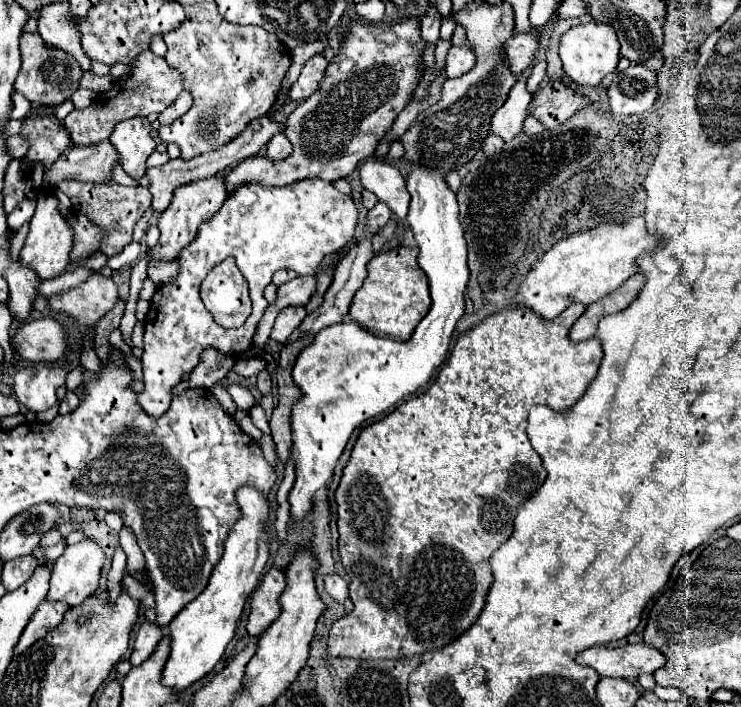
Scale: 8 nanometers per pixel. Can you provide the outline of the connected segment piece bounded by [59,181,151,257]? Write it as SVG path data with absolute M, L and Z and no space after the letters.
M65 181L59 185L59 189L71 199L71 209L73 211L83 211L89 215L97 225L105 227L109 231L109 237L103 243L103 253L109 257L119 255L125 245L133 241L133 227L135 223L143 217L143 213L151 205L151 193L147 187L123 187L117 183L75 183L75 181Z

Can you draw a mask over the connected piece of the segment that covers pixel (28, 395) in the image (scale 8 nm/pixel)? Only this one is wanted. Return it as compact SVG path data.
M49 364L23 367L13 377L15 397L29 411L45 411L57 403L55 391L65 385L65 375L67 367L49 367Z

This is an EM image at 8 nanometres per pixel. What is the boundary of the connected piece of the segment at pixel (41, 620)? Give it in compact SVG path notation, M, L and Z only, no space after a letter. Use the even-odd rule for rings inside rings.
M45 599L37 607L35 615L29 619L29 623L27 623L27 627L25 627L25 631L23 631L17 647L15 647L15 655L21 653L21 651L25 651L37 639L43 639L63 619L63 615L65 615L67 609L69 609L67 603L49 603L49 599Z

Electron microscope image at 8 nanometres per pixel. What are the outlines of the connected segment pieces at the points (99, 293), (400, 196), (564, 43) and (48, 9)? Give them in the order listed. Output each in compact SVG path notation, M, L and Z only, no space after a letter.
M99 273L89 277L83 285L55 295L47 297L51 303L51 309L65 311L73 317L77 317L81 333L85 335L91 327L97 325L99 317L105 315L115 303L117 303L117 287L113 279L107 279Z
M369 157L359 165L359 175L361 185L375 193L379 201L387 203L389 209L403 221L409 209L409 193L405 189L403 175L393 165L375 157Z
M595 21L587 25L577 25L571 27L567 33L561 35L559 43L559 57L563 61L563 71L565 77L569 77L577 85L587 85L587 87L597 87L601 79L609 73L615 71L617 61L619 61L619 41L611 25L597 25Z
M45 5L39 17L39 35L45 43L71 53L83 71L89 71L91 59L85 55L79 43L79 27L75 27L75 23L77 17L71 13L69 5Z

